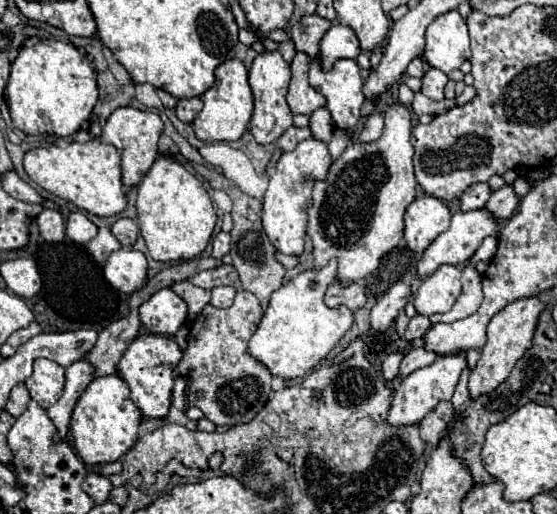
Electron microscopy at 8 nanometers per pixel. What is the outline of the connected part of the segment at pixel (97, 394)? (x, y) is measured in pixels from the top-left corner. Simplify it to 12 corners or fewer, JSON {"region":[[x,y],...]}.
{"region":[[118,374],[94,378],[70,430],[86,464],[136,444],[142,412]]}

